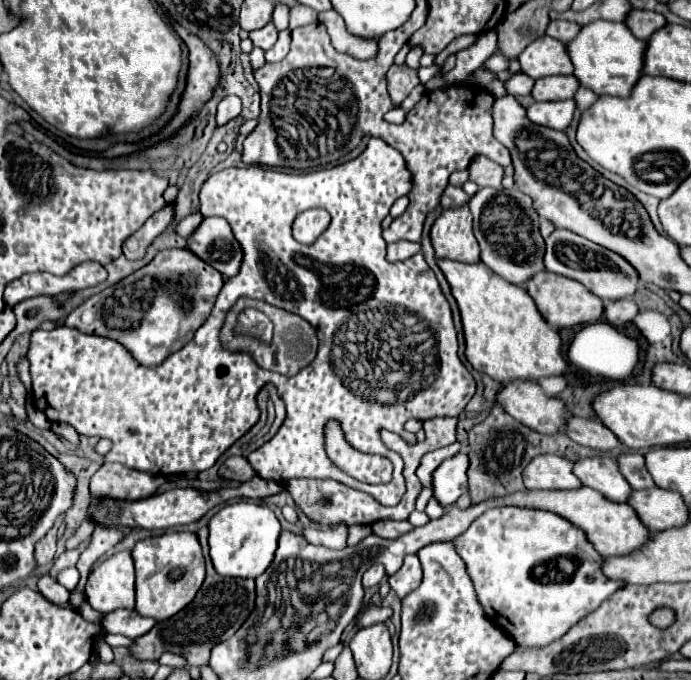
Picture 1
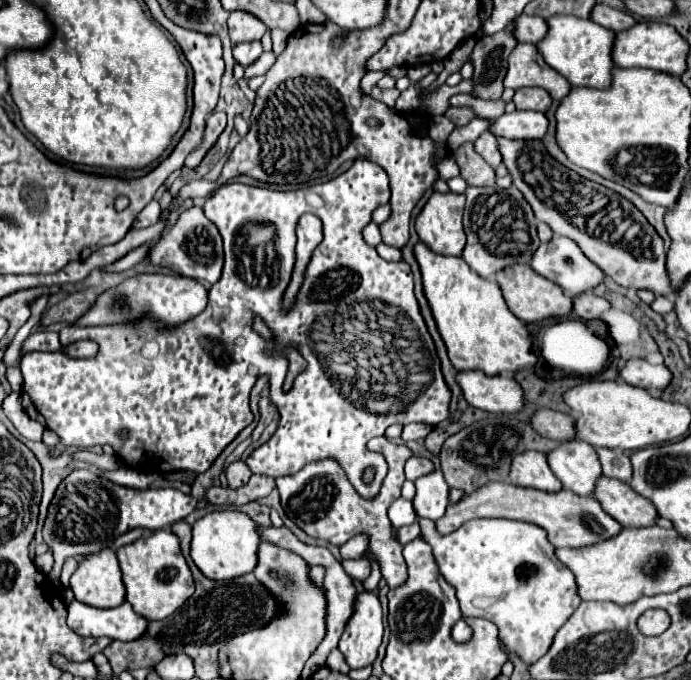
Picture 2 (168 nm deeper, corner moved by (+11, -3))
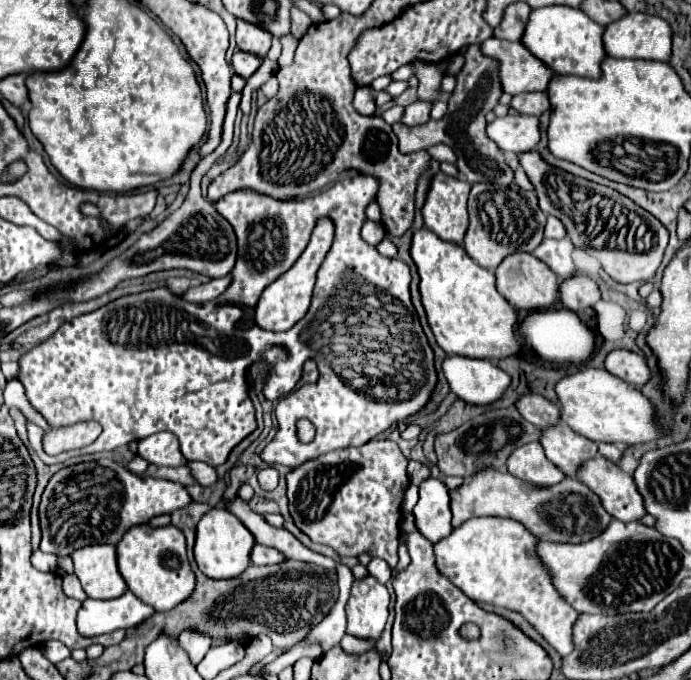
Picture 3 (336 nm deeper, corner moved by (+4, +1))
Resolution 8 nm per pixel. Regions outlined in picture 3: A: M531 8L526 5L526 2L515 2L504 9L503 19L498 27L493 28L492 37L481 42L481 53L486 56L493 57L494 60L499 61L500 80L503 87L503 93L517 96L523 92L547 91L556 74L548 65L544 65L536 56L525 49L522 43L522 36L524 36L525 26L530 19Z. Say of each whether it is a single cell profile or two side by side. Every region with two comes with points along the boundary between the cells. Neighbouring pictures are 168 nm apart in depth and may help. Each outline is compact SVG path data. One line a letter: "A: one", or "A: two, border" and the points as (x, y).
A: two, border (493, 35), (510, 41), (521, 41)

